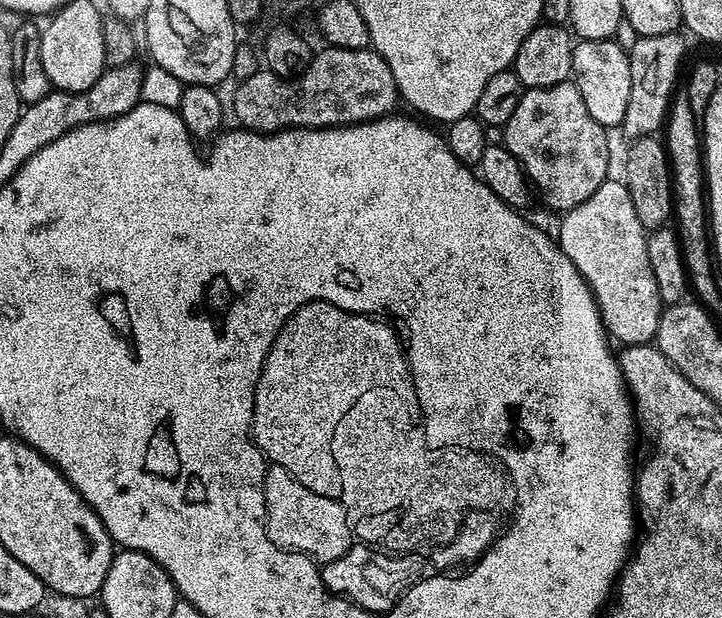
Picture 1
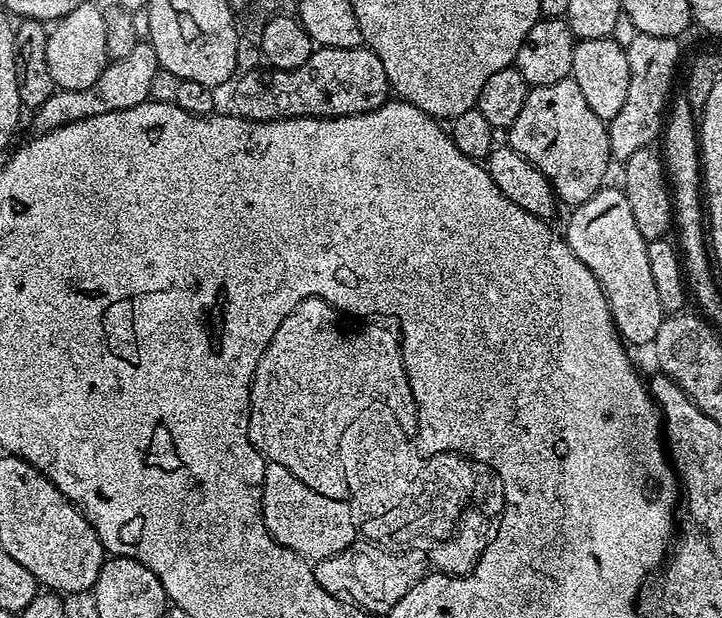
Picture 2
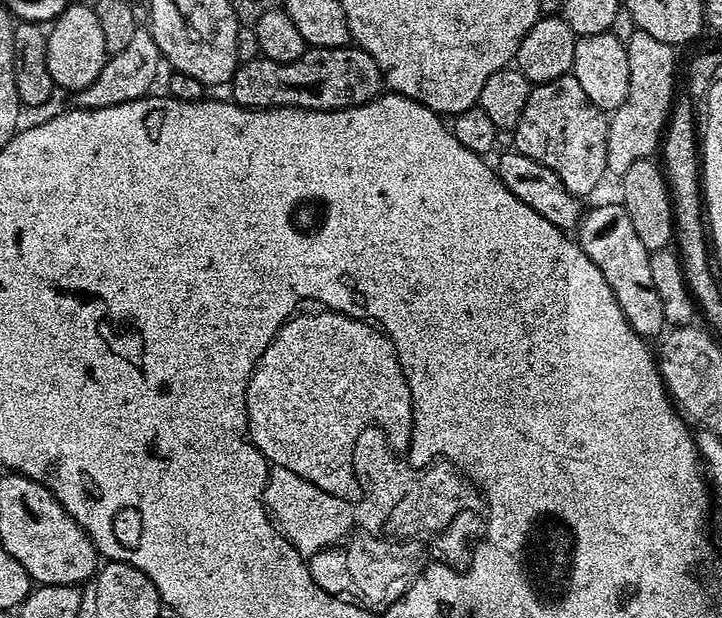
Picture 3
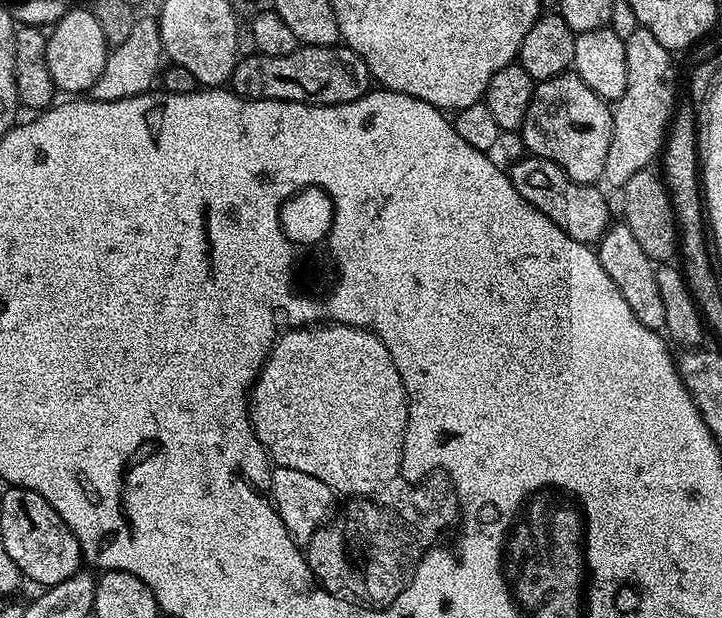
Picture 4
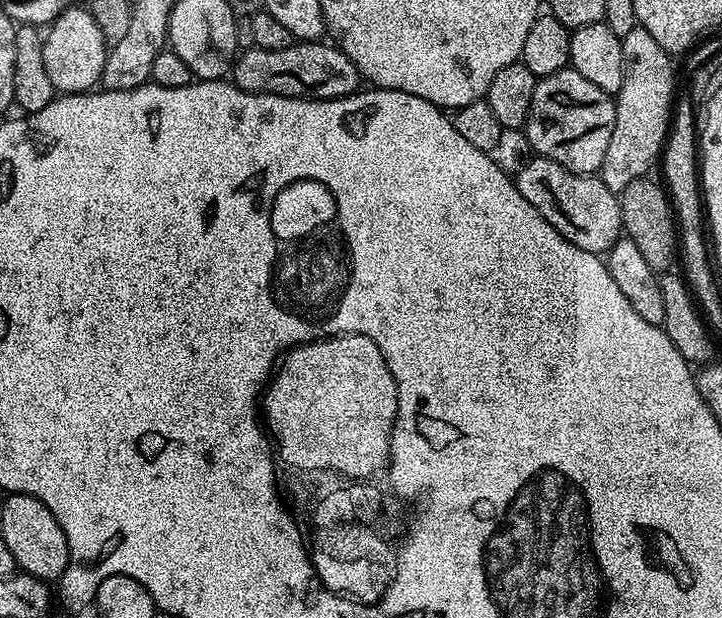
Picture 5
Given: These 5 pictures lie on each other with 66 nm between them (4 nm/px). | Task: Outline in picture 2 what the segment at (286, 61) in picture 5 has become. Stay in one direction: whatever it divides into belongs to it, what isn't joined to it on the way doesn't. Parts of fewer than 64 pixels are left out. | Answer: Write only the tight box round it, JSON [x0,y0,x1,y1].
[231,46,390,120]

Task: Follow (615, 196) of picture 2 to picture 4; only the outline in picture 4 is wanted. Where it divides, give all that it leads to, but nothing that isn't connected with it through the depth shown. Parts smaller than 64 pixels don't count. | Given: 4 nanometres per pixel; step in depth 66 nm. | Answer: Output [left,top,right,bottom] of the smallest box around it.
[598,222,666,329]

